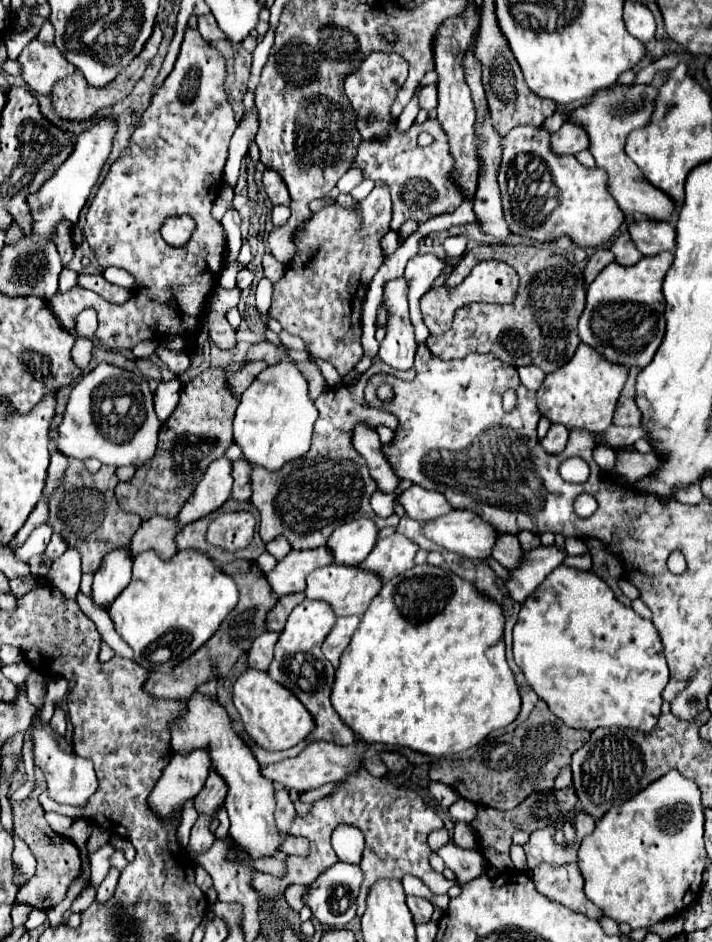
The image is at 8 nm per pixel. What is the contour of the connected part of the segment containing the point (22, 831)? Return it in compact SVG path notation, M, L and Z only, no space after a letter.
M34 765L34 775L36 775L36 785L34 785L32 793L24 801L10 801L12 817L14 817L14 831L28 843L32 855L38 861L34 877L18 891L16 903L24 903L24 905L48 911L66 897L66 891L68 891L70 883L82 873L82 863L80 863L78 847L74 847L74 843L70 843L64 837L58 837L58 843L54 843L54 831L46 823L44 811L42 811L42 807L38 803L40 793L46 791L46 781L44 781L42 771L36 765Z

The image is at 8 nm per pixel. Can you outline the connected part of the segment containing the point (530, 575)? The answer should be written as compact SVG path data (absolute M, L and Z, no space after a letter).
M558 545L528 551L526 563L518 567L518 571L510 571L512 579L506 583L510 597L518 603L526 601L534 593L534 589L546 579L546 575L564 563L566 555L566 549Z

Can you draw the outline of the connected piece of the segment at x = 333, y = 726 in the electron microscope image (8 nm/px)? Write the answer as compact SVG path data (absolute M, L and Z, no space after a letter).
M304 599L288 617L288 623L278 639L276 645L276 655L274 661L268 669L270 677L276 679L280 685L288 687L302 703L304 707L308 707L308 711L312 713L314 721L316 721L316 729L314 733L296 746L284 751L267 751L258 747L255 742L246 734L244 730L239 732L241 738L250 747L253 755L257 759L261 769L274 763L279 763L284 759L297 756L311 742L323 739L330 739L339 745L350 745L356 741L354 731L340 719L340 715L334 711L332 703L330 703L330 695L332 695L332 685L334 685L334 667L324 667L324 655L320 651L324 637L332 631L332 627L336 625L336 615L332 611L332 607L326 601L318 601L318 599Z

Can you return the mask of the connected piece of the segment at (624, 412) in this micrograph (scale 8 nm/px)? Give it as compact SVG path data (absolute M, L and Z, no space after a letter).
M630 367L630 375L626 381L626 387L622 391L622 399L618 399L618 411L614 415L614 423L616 425L632 425L632 427L640 427L642 425L642 411L636 405L636 377L640 373L640 367Z

